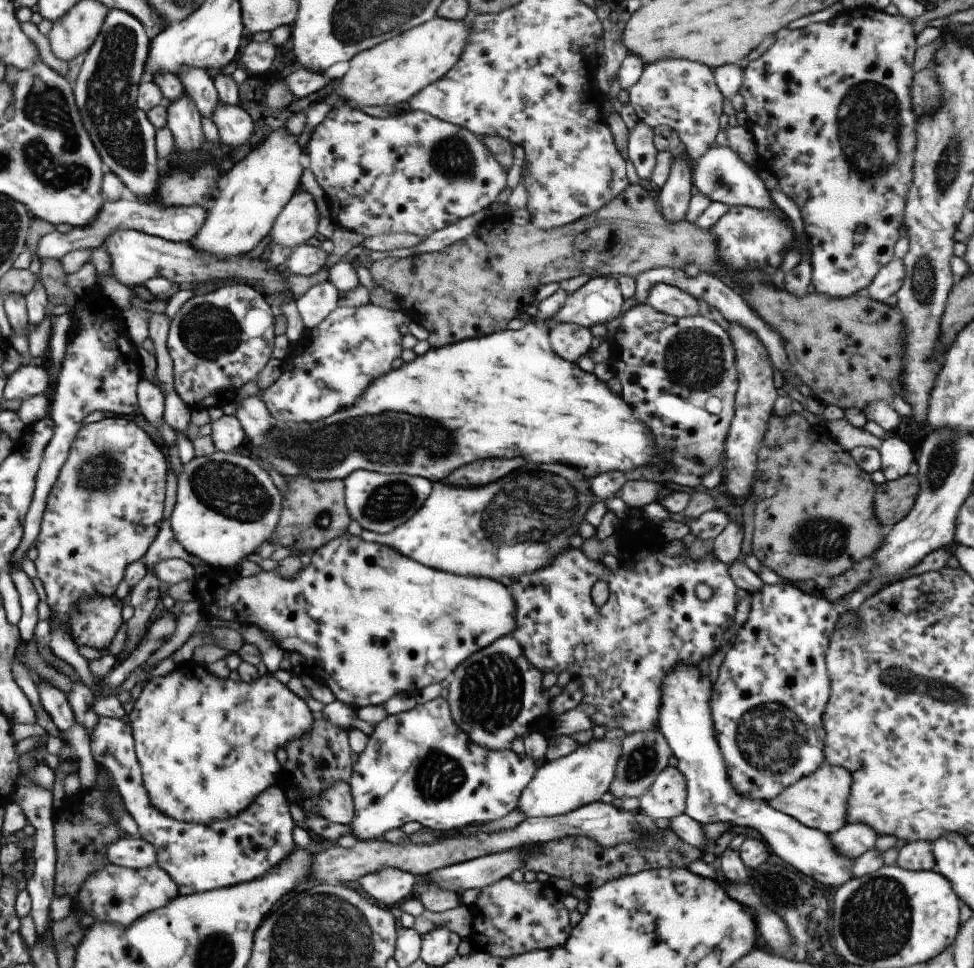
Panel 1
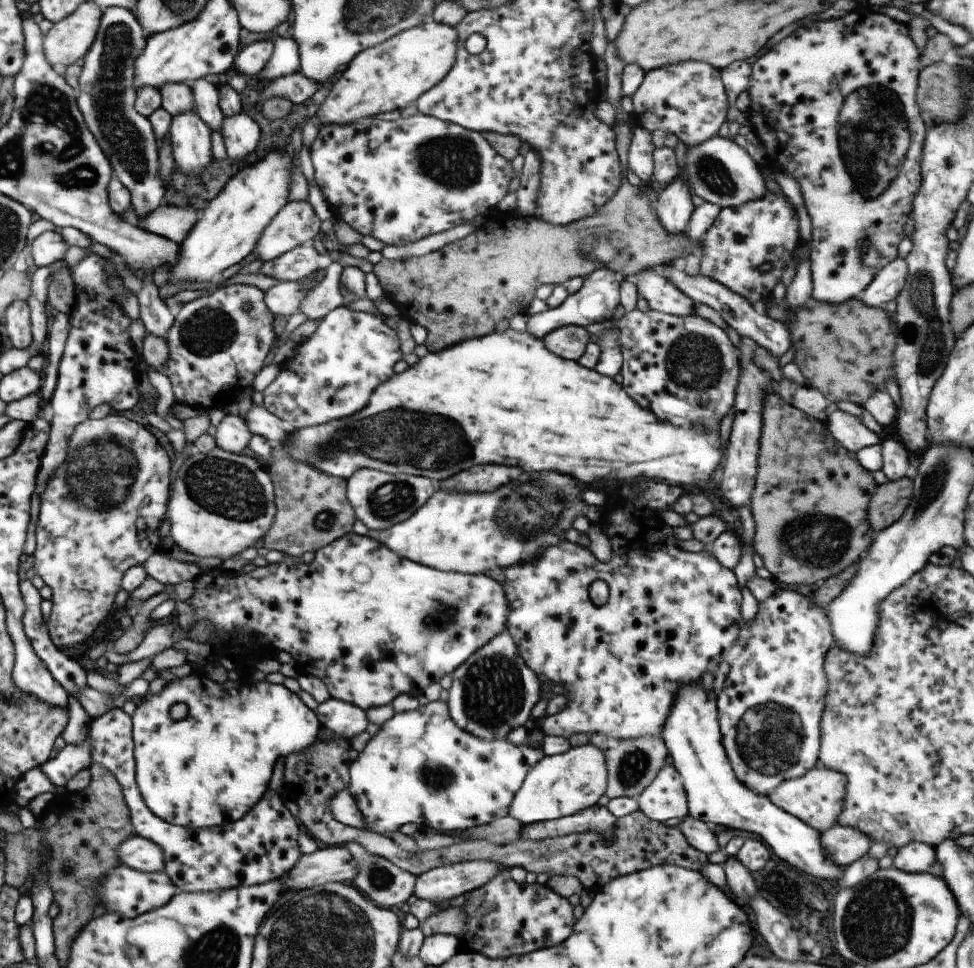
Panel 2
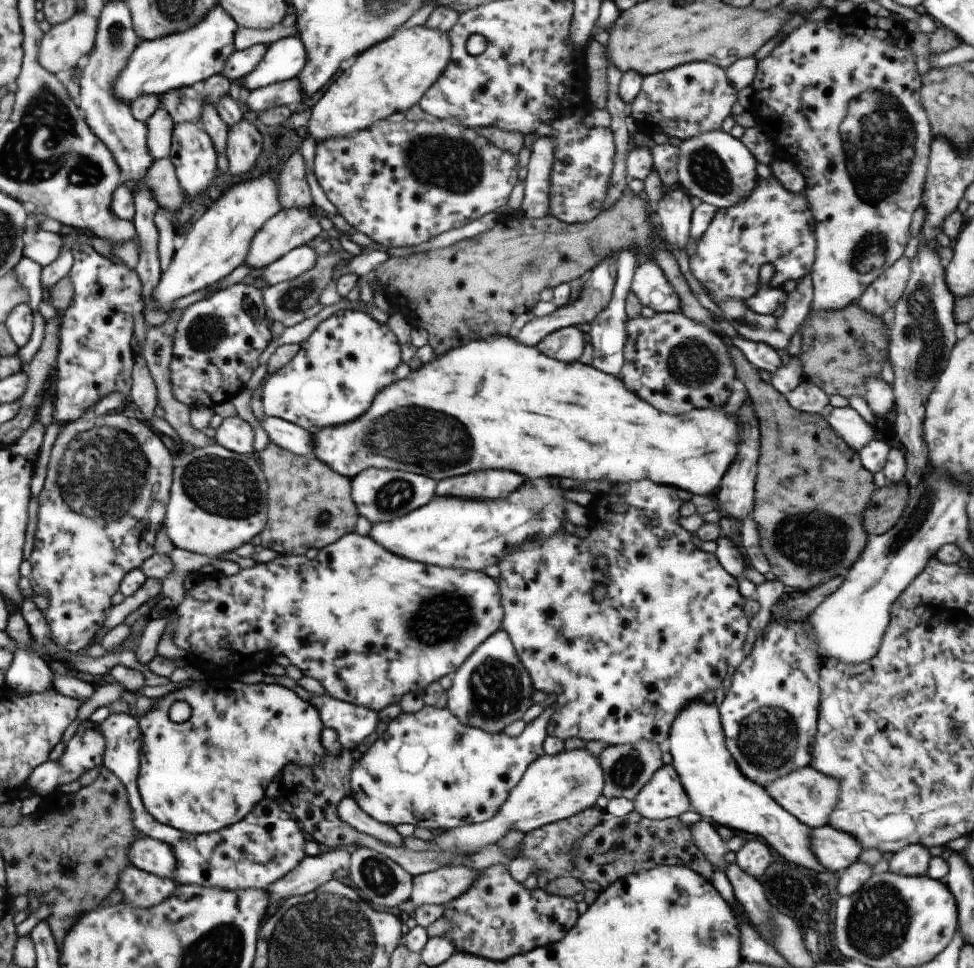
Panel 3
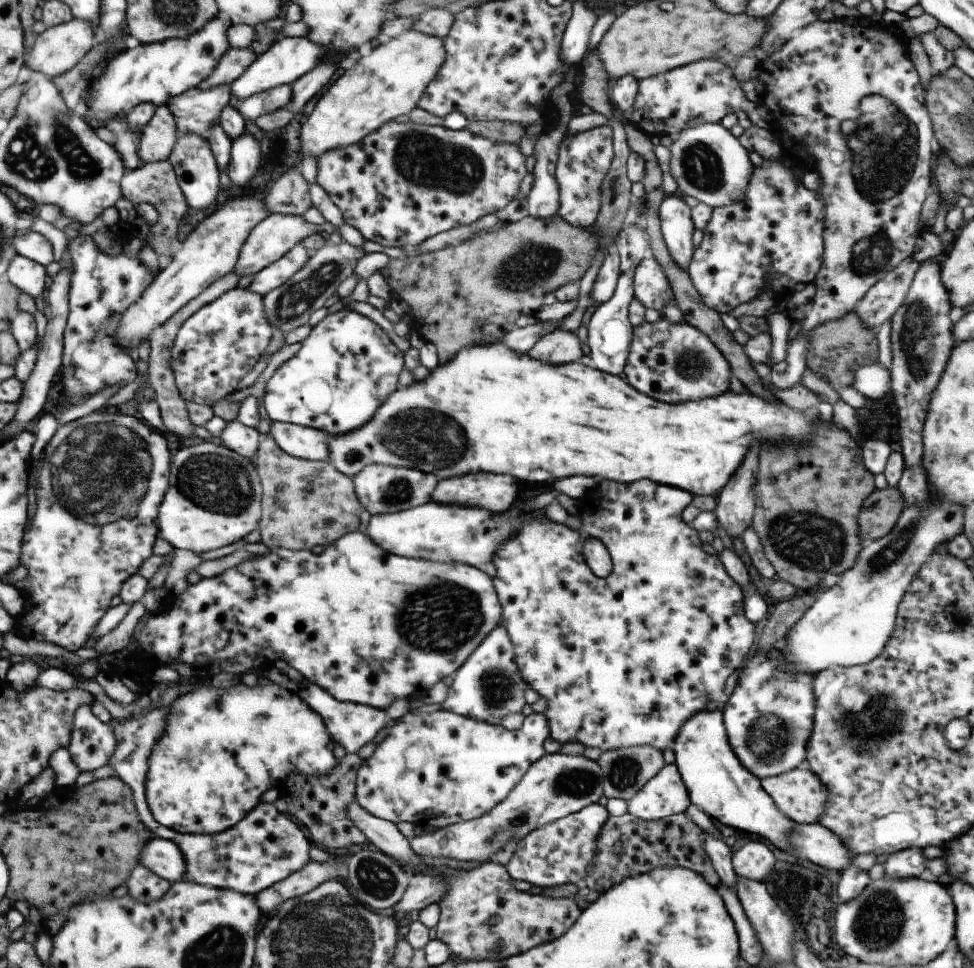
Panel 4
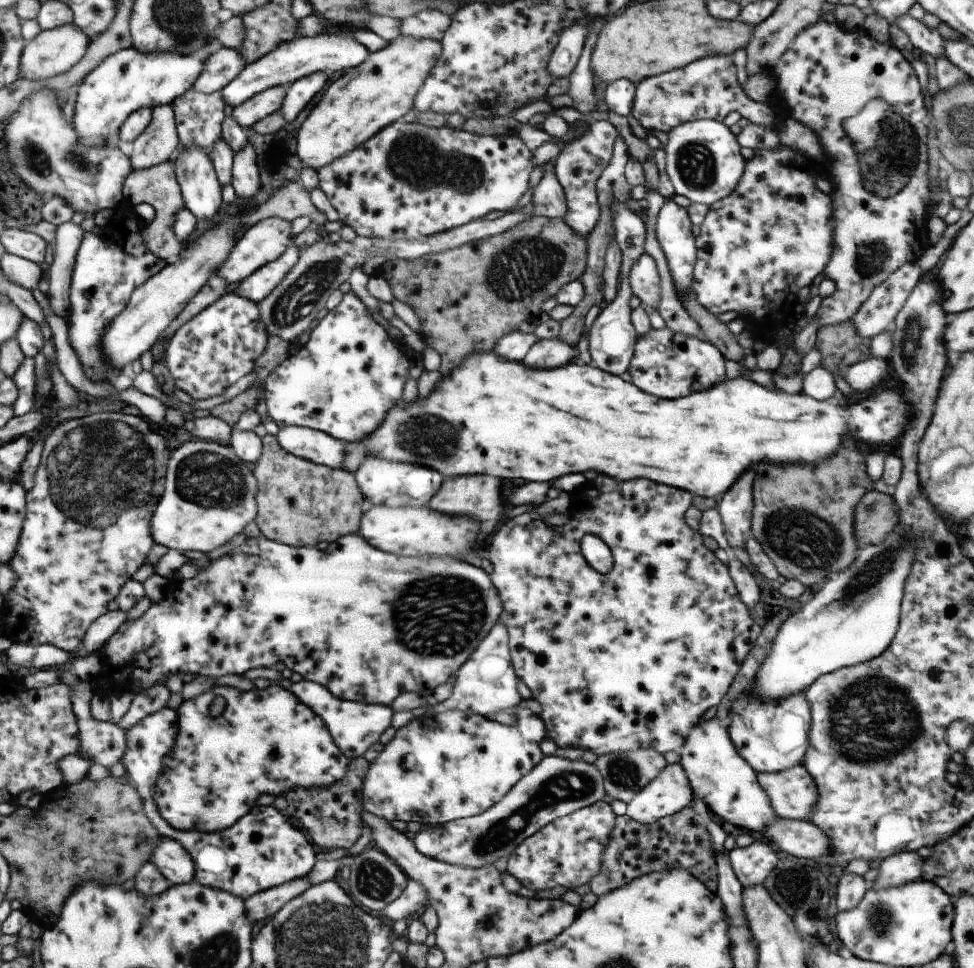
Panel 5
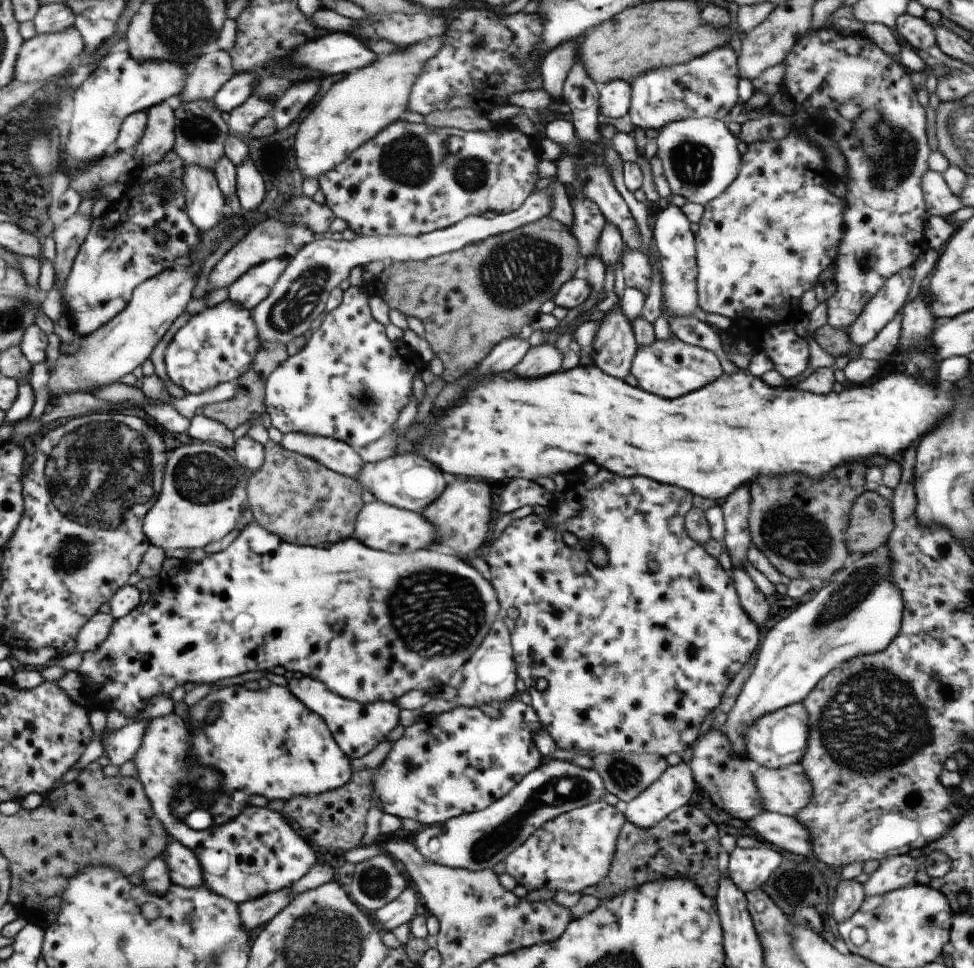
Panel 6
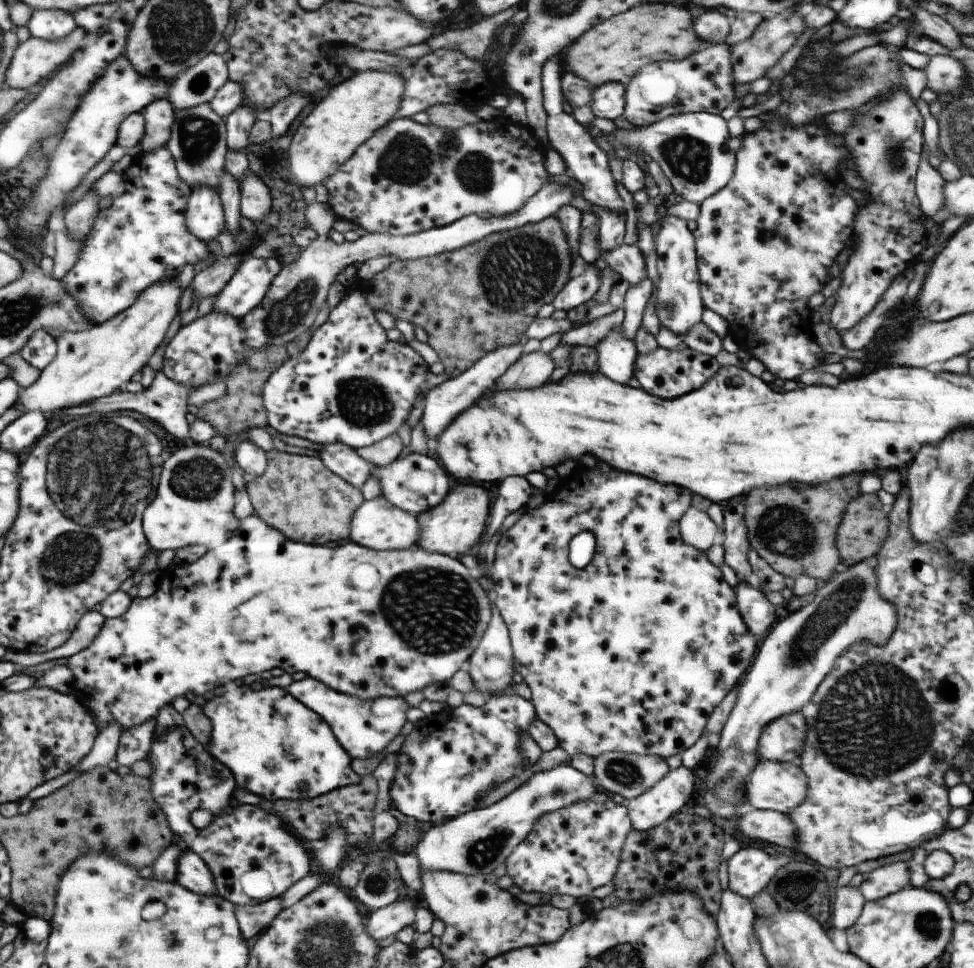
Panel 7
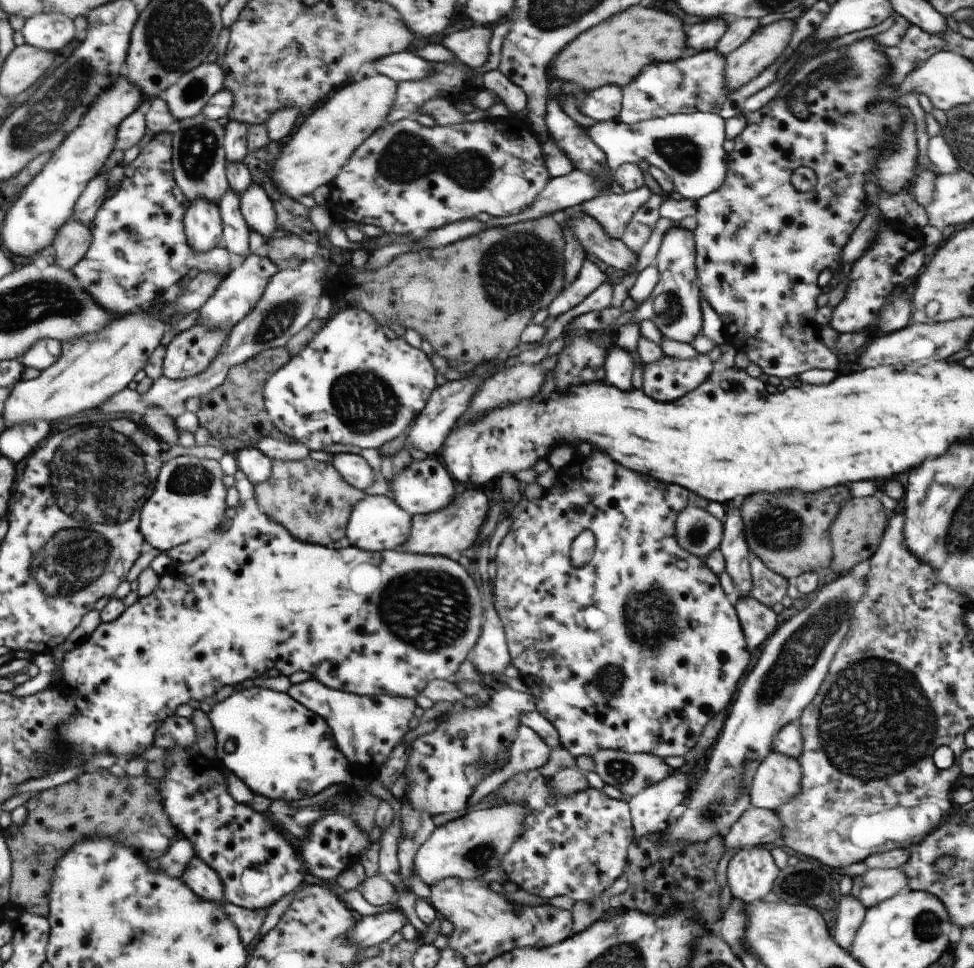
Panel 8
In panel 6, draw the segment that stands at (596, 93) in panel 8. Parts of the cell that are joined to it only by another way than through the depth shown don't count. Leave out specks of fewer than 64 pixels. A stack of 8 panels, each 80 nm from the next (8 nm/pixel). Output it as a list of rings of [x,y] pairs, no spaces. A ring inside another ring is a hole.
[[[621,79],[596,83],[598,92],[598,112],[605,117],[619,118],[629,108],[630,83]]]

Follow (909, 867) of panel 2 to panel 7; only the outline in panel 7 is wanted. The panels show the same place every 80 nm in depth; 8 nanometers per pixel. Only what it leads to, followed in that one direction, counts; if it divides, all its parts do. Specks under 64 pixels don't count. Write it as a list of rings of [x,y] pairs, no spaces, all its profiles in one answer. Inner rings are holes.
[[[891,861],[877,866],[863,874],[858,886],[865,901],[874,901],[893,894],[909,884],[909,871],[906,861]]]

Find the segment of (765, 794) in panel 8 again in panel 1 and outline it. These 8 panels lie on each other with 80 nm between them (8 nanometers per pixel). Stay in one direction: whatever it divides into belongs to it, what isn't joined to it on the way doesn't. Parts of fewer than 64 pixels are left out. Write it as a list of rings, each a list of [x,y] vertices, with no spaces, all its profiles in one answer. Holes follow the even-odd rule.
[[[825,760],[811,774],[801,777],[775,798],[766,803],[776,811],[785,813],[803,824],[820,830],[826,835],[837,832],[846,822],[846,802],[850,793],[851,775],[839,765],[830,765]]]

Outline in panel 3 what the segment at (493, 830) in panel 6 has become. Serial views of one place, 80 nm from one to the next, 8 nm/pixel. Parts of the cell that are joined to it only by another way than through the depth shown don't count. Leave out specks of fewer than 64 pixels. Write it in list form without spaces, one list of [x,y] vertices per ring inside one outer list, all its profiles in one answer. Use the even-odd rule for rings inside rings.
[[[587,749],[561,751],[554,755],[541,755],[536,758],[522,774],[518,784],[510,790],[506,801],[499,807],[494,817],[482,823],[463,825],[443,832],[434,832],[428,840],[414,838],[413,835],[402,838],[402,846],[412,851],[425,849],[455,849],[473,851],[497,842],[511,827],[523,834],[546,824],[569,818],[582,810],[595,807],[597,796],[602,794],[604,778],[598,757]]]

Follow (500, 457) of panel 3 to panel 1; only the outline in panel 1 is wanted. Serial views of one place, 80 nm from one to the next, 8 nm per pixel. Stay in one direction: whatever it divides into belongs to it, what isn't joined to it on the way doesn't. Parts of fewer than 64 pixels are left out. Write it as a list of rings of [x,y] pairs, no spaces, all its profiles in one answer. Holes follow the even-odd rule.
[[[558,288],[551,296],[545,298],[537,304],[537,312],[534,317],[521,326],[518,330],[503,329],[487,334],[486,337],[475,337],[472,339],[463,339],[459,342],[454,342],[448,345],[441,345],[439,348],[429,348],[423,355],[417,355],[408,363],[403,363],[399,368],[391,369],[385,374],[374,378],[374,381],[369,383],[369,386],[351,403],[351,406],[345,407],[343,410],[335,411],[328,417],[316,420],[313,422],[293,423],[289,421],[275,422],[267,432],[259,438],[246,440],[242,451],[253,458],[259,466],[261,462],[267,462],[269,468],[273,468],[277,474],[283,477],[307,477],[312,481],[332,481],[333,479],[343,480],[349,476],[350,472],[363,468],[363,470],[384,475],[396,475],[397,473],[409,474],[409,476],[423,476],[427,480],[443,480],[447,478],[447,474],[463,464],[469,464],[473,460],[483,460],[487,458],[513,458],[513,456],[521,456],[527,462],[563,462],[569,466],[577,466],[587,478],[599,474],[601,470],[631,470],[631,468],[642,467],[649,461],[654,462],[654,469],[661,470],[664,467],[662,461],[657,461],[654,456],[656,451],[654,446],[656,443],[653,440],[652,434],[646,425],[638,418],[635,418],[633,411],[623,402],[621,398],[615,398],[607,389],[604,381],[599,381],[593,373],[587,373],[579,369],[576,363],[563,360],[557,356],[550,348],[548,339],[548,326],[545,324],[552,316],[563,306],[565,297],[568,294],[561,288]]]

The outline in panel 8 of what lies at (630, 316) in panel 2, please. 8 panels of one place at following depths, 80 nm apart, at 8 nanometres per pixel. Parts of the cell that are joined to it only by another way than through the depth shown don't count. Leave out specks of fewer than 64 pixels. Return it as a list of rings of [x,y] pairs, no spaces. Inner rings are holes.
[[[701,353],[690,359],[661,355],[655,362],[641,364],[641,390],[657,402],[671,402],[696,389],[713,366],[709,357]]]

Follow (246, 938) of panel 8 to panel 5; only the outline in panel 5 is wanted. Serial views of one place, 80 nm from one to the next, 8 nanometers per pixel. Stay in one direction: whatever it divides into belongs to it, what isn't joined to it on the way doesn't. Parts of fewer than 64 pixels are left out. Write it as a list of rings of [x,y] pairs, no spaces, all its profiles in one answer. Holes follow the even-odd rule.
[[[306,876],[294,878],[283,884],[253,893],[244,900],[246,915],[253,925],[259,926],[271,918],[288,900],[310,887]]]

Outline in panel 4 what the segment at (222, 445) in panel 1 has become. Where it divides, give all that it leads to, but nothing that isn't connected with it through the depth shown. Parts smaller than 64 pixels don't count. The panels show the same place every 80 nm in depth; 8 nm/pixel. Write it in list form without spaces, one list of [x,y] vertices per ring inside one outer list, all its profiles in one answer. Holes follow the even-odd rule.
[[[233,419],[225,423],[217,441],[241,456],[253,458],[258,447],[257,437],[258,432],[253,427],[245,426]]]

